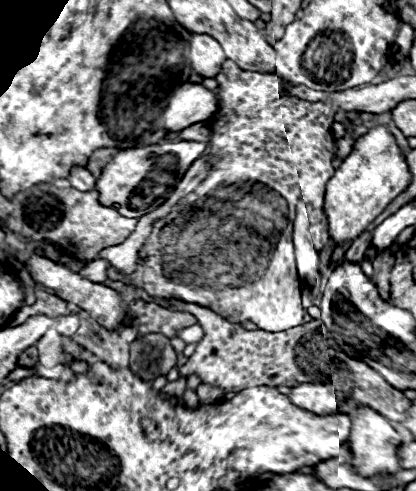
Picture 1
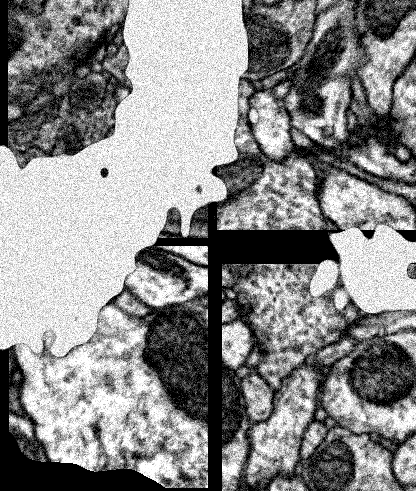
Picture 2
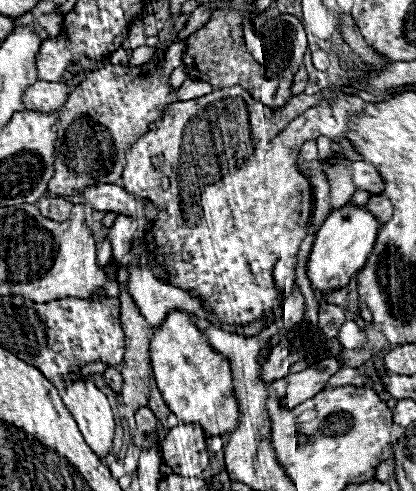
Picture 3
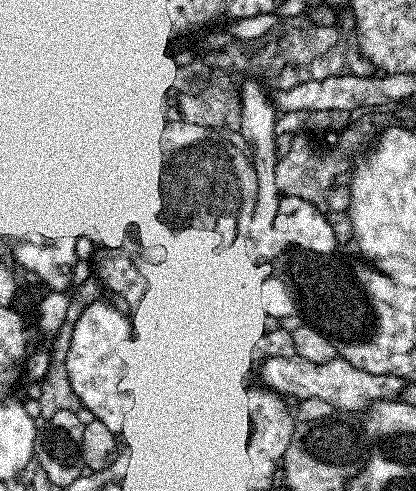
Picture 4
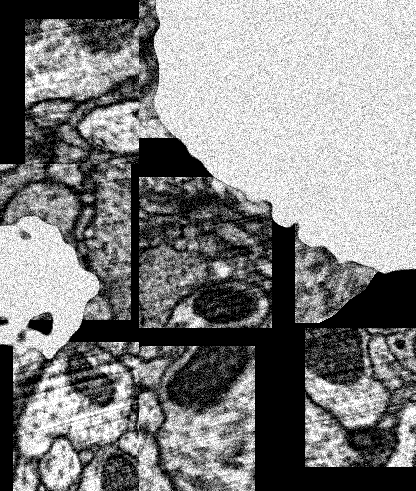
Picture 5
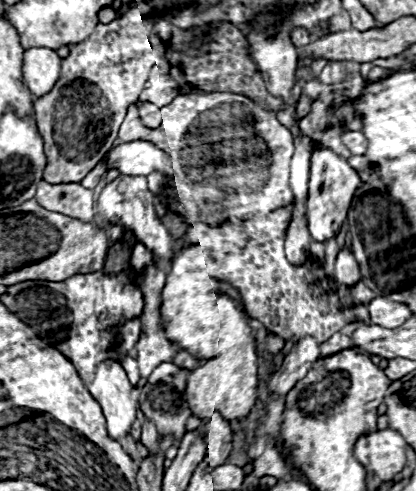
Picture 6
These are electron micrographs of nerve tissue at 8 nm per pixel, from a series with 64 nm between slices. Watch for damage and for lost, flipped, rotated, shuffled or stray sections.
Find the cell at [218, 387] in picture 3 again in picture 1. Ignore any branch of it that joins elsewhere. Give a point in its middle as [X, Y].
[376, 173]

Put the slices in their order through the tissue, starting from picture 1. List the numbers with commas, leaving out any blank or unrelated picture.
1, 2, 4, 6, 5, 3

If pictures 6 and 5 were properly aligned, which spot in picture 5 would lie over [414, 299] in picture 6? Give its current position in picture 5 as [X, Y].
[167, 424]

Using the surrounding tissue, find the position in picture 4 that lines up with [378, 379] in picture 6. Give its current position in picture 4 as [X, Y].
[291, 422]

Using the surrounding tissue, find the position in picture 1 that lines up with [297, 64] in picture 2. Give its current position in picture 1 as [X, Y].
[349, 348]

